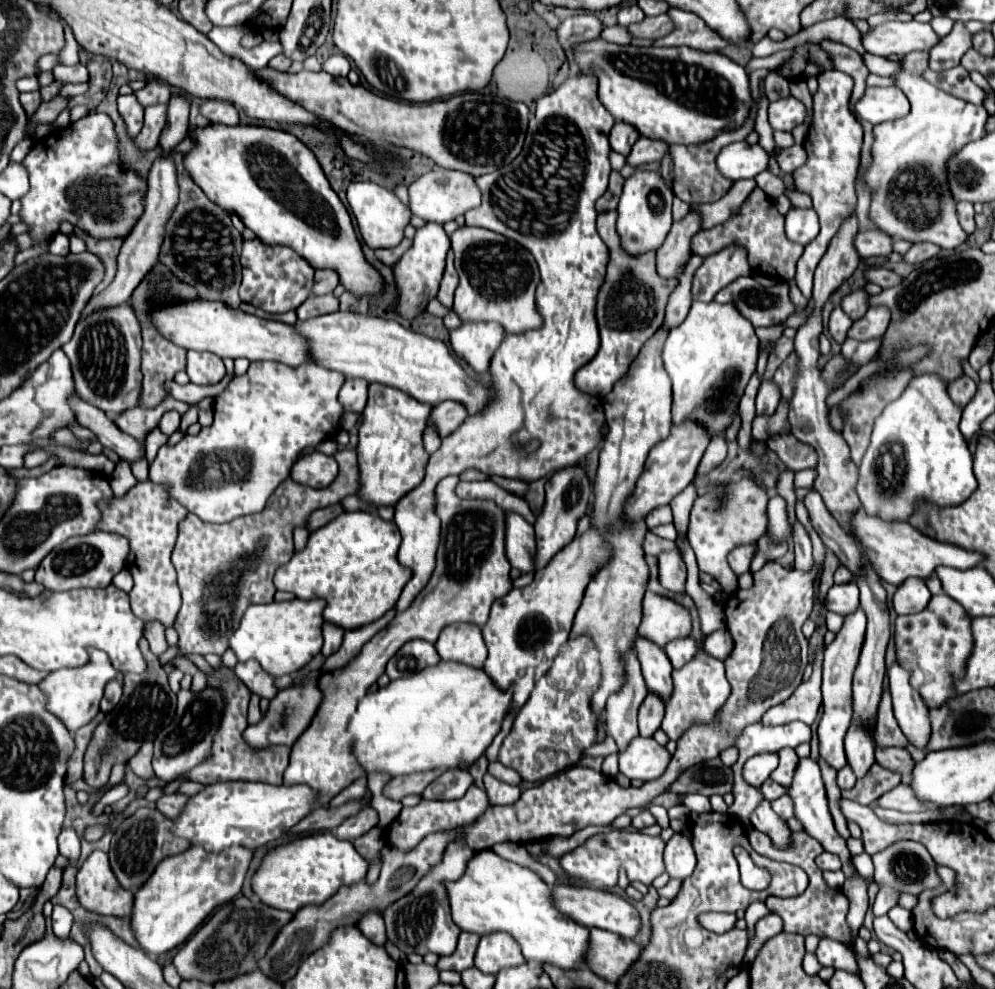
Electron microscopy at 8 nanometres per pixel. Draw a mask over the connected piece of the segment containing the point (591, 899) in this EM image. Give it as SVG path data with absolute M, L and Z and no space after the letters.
M554 886L552 888L554 894L554 902L556 906L560 906L560 910L564 914L568 914L572 920L588 926L588 928L600 928L600 930L608 930L614 932L622 938L636 938L636 934L642 928L642 920L638 910L622 896L612 894L612 892L604 892L604 890L596 890L596 888L586 888L586 886Z

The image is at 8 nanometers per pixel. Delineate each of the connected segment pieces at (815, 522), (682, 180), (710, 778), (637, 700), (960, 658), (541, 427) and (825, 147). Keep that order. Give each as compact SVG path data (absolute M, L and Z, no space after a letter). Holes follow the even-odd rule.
M814 488L808 490L808 494L804 496L804 506L806 506L808 514L810 514L812 528L822 538L824 546L828 550L832 550L838 556L840 564L844 564L848 570L852 570L852 574L858 574L860 566L862 566L862 558L860 558L858 546L838 526L838 522L832 518L832 514L828 512L828 508L824 506L822 496Z
M756 70L750 72L752 78L752 92L754 92L754 108L752 108L752 122L748 122L748 126L744 126L744 130L736 130L736 134L720 134L720 138L716 138L716 142L708 142L708 146L670 146L672 150L672 158L676 162L676 182L672 186L674 194L688 202L688 204L708 204L708 202L716 202L720 200L728 190L730 190L730 182L726 178L720 178L720 174L716 174L716 154L722 150L722 146L736 142L736 140L744 140L746 134L754 128L754 116L756 116L756 102L758 102L758 80L764 78L768 74L768 70Z
M712 758L684 770L676 778L676 782L668 788L668 792L674 794L696 792L704 796L712 794L724 796L726 792L730 792L730 788L732 788L732 770L728 766L722 766L720 758Z
M634 646L622 654L622 670L622 686L608 698L606 704L606 726L620 750L624 750L624 746L628 746L628 742L638 736L636 712L648 696Z
M946 594L932 596L930 604L916 614L906 614L896 618L896 656L904 668L912 672L912 686L920 690L928 708L940 706L950 696L956 696L952 690L950 670L960 674L964 670L964 658L972 650L972 634L968 634L970 618L964 618L960 604L952 602Z
M574 74L566 82L562 82L554 92L546 94L538 100L536 112L530 120L530 128L526 134L526 142L522 152L512 160L512 164L502 166L492 174L484 174L476 178L476 184L482 192L482 204L478 208L468 210L466 224L480 226L504 234L526 246L540 268L542 282L536 288L536 308L542 316L542 326L538 330L526 330L524 334L506 334L502 344L492 356L490 372L492 386L500 390L500 402L488 410L488 414L480 414L480 418L466 418L452 434L442 438L442 444L436 452L430 454L426 464L424 480L410 490L394 508L394 524L402 534L402 546L398 552L398 562L412 570L410 582L404 586L402 596L396 604L396 612L404 612L410 608L414 598L428 584L434 570L434 556L440 538L440 520L432 514L432 498L436 484L450 474L460 474L466 468L478 468L486 474L498 474L506 478L518 478L526 482L540 480L548 476L548 472L566 468L576 460L582 460L588 452L592 452L600 442L600 426L604 424L604 408L598 396L590 396L582 392L574 384L574 374L580 366L588 364L598 348L598 324L594 316L596 294L600 282L606 274L608 264L608 248L596 232L596 200L608 188L610 176L610 144L608 134L614 126L612 114L602 108L598 98L598 78L592 74ZM552 414L552 422L544 422L544 418ZM516 438L540 438L540 450L532 454L532 458L520 458L520 454L512 454L512 442Z
M826 70L817 77L817 81L818 89L814 94L814 106L812 106L814 118L810 124L810 132L804 140L804 150L808 154L808 160L804 166L800 166L792 174L796 188L812 198L814 210L820 218L820 234L804 248L804 254L798 260L798 272L796 272L798 288L808 300L812 294L814 270L820 258L826 254L830 240L838 234L842 224L848 218L852 218L856 212L854 180L856 180L856 170L860 166L860 148L862 148L862 136L864 136L862 124L852 116L848 108L854 80L844 72Z

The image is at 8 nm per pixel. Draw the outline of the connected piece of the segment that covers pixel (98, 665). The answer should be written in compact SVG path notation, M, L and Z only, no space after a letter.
M90 650L90 662L82 668L64 668L50 672L38 686L46 694L46 710L54 714L68 732L76 732L84 724L88 724L98 714L98 704L104 692L104 686L114 680L118 674L112 670L108 656L100 650Z

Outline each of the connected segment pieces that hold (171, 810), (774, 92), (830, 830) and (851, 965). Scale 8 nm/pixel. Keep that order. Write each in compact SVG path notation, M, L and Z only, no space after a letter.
M170 794L170 796L162 796L156 800L156 810L162 812L166 818L176 818L176 814L180 814L182 804L188 800L188 796L182 794Z
M768 74L766 76L766 96L768 96L768 100L772 102L772 100L778 100L778 98L782 98L782 96L790 96L790 90L786 88L786 80L784 78L780 78L780 74Z
M802 758L794 770L794 778L792 778L792 784L786 788L786 794L792 798L794 802L794 816L796 820L802 824L802 830L816 838L822 848L826 852L832 852L832 854L838 854L840 860L842 860L842 872L846 874L846 878L850 878L854 872L852 868L848 866L848 860L850 860L850 852L846 848L846 842L838 836L836 828L834 828L834 822L832 822L832 816L828 812L828 798L826 798L826 790L824 790L824 782L822 782L822 776L820 776L820 766L818 762L810 760L810 758Z
M822 938L818 948L816 948L816 958L818 958L818 962L822 966L856 972L856 958L854 958L854 954L850 950L844 950L842 942Z

